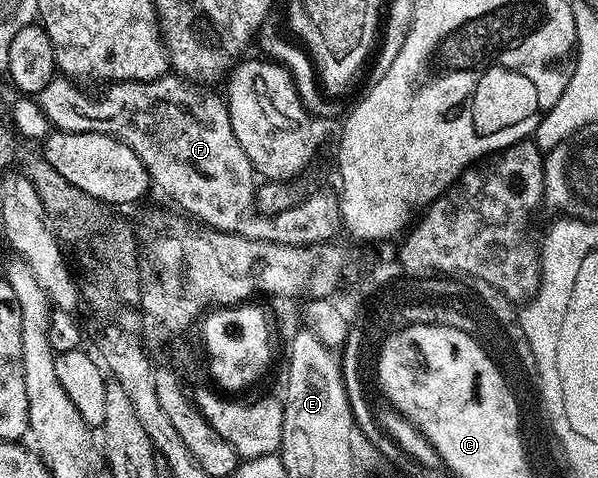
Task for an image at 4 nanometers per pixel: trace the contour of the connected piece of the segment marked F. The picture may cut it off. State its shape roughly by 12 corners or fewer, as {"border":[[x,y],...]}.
{"border":[[168,73],[37,100],[58,131],[137,153],[194,220],[257,172],[226,100]]}

